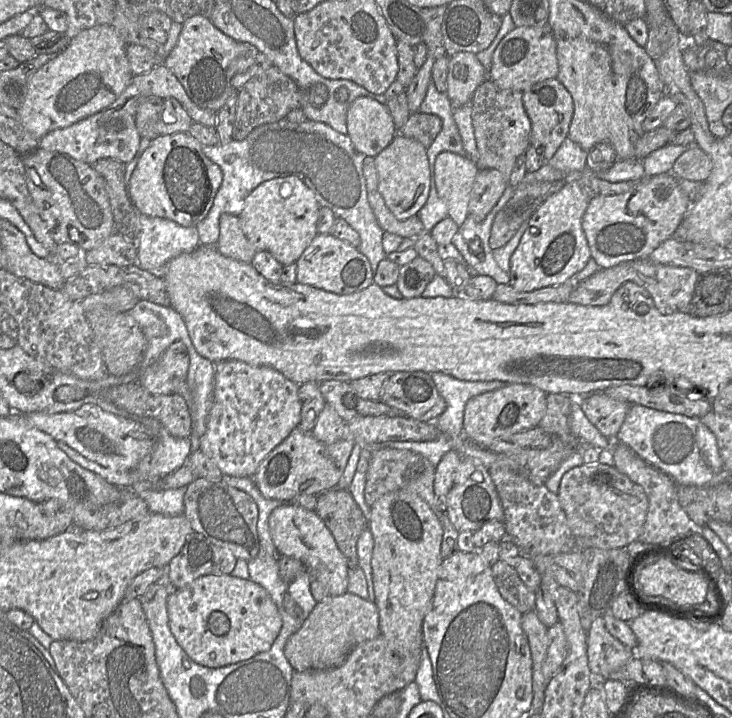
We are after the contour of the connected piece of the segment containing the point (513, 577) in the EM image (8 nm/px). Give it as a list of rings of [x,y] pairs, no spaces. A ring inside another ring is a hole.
[[[501,559],[491,568],[498,590],[507,602],[522,614],[534,610],[536,592],[523,583],[515,568]]]

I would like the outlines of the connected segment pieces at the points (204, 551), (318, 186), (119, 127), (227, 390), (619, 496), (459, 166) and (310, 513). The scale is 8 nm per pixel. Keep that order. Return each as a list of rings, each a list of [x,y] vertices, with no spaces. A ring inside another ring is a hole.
[[[192,531],[180,552],[166,568],[171,581],[171,591],[182,589],[204,575],[231,574],[236,561],[237,558],[230,550]]]
[[[286,118],[261,125],[243,140],[227,144],[202,145],[207,158],[222,171],[221,185],[206,217],[197,224],[199,242],[204,246],[216,246],[219,238],[219,218],[223,213],[240,215],[248,195],[261,183],[278,177],[296,176],[312,190],[320,207],[330,208],[337,218],[345,220],[360,236],[358,250],[364,254],[374,272],[380,261],[386,258],[382,245],[384,235],[368,202],[363,161],[366,155],[359,153],[350,137],[329,125],[307,119],[293,123]]]
[[[159,64],[147,73],[134,76],[121,95],[106,109],[43,136],[39,139],[39,148],[67,154],[89,165],[102,158],[112,158],[126,164],[134,158],[142,138],[135,125],[137,109],[149,96],[158,96],[162,99],[175,98],[186,110],[192,122],[216,129],[217,112],[197,106],[175,75],[166,66]]]
[[[239,360],[217,363],[214,376],[214,402],[209,413],[206,432],[200,438],[199,450],[218,466],[223,475],[251,478],[265,457],[298,427],[301,419],[299,386],[269,366],[253,366]]]
[[[583,464],[568,470],[557,493],[576,544],[583,549],[625,548],[639,538],[648,511],[643,488],[614,466]]]
[[[442,152],[435,160],[437,194],[447,205],[448,217],[459,227],[469,214],[470,193],[478,172],[477,165],[467,156]]]
[[[290,504],[281,505],[270,514],[269,529],[278,552],[300,561],[310,578],[320,582],[330,596],[347,592],[349,568],[332,533],[315,510]]]

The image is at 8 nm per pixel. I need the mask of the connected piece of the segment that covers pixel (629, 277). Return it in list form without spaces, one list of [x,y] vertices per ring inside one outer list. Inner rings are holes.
[[[648,258],[635,259],[610,268],[599,269],[573,289],[568,302],[584,306],[604,306],[611,301],[614,293],[622,285],[627,282],[633,282],[644,287],[649,292],[655,307],[661,313],[689,313],[689,305],[699,278],[700,274],[691,268],[659,264]]]

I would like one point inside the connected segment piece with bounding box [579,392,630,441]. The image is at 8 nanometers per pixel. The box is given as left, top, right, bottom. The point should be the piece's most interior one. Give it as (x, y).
(607, 414)

